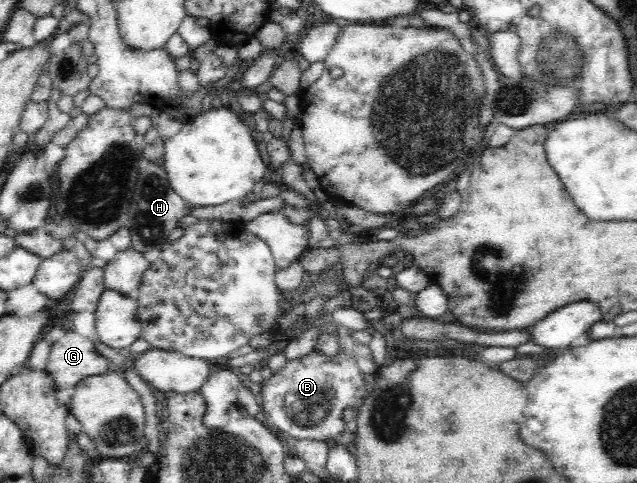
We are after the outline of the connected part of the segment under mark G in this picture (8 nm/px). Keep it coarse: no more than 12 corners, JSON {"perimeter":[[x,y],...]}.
{"perimeter":[[74,330],[53,344],[45,366],[55,391],[113,365]]}

